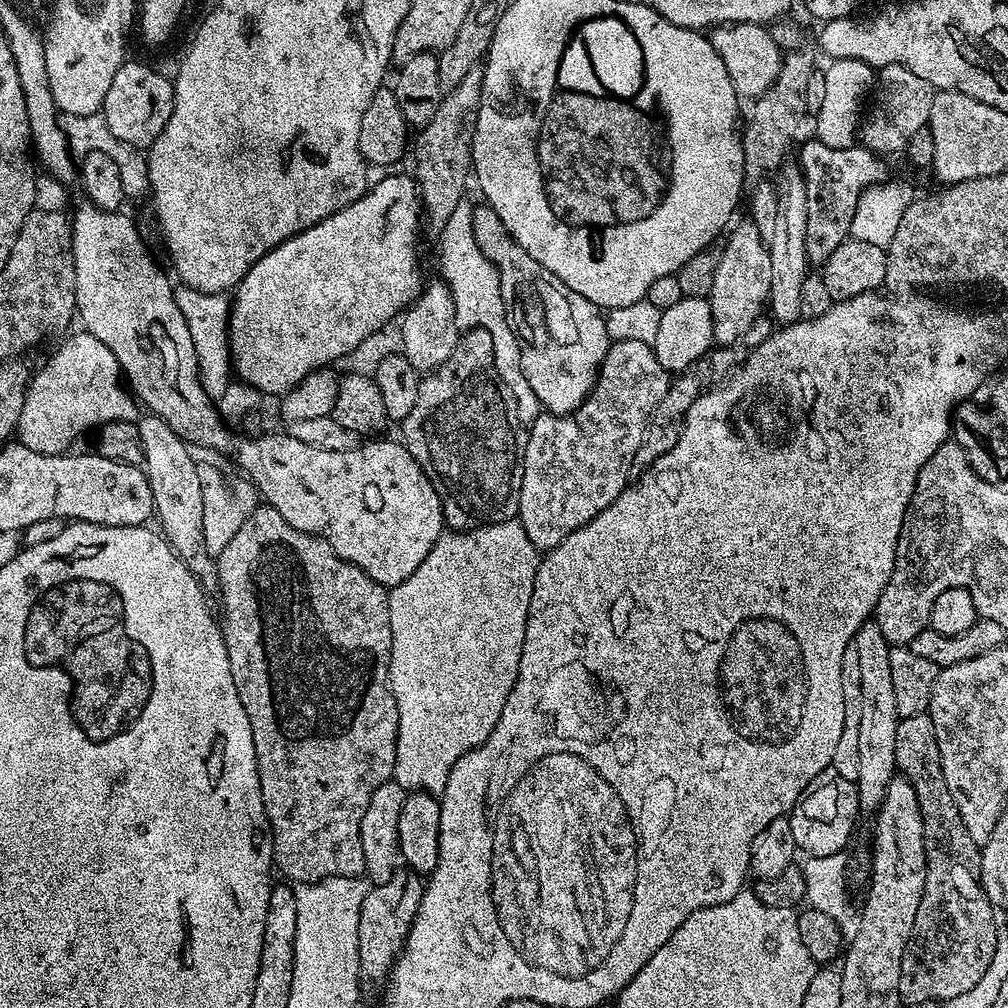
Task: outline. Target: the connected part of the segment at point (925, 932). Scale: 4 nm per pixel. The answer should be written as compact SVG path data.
M927 714L919 716L906 716L901 719L898 726L898 738L896 739L896 766L899 775L914 786L914 794L918 794L918 806L922 810L924 819L924 849L926 850L926 890L922 894L922 906L918 906L918 918L914 918L914 930L912 937L908 939L906 950L902 954L902 970L900 971L900 999L905 1005L919 1006L922 1002L947 1002L958 998L958 994L966 994L966 990L971 990L982 979L982 974L990 967L990 958L994 958L998 931L996 932L997 909L986 898L984 887L980 884L980 853L981 849L966 834L966 826L962 822L962 814L958 814L958 806L954 806L954 798L950 794L950 786L946 786L946 778L942 774L942 758L938 754L938 738L934 734L934 722Z

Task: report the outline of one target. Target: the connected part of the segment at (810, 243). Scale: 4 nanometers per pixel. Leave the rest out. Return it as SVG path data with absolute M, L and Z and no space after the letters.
M809 138L800 148L800 173L806 182L806 254L809 265L822 266L842 241L849 239L850 222L866 189L885 179L877 153L863 146L835 148Z

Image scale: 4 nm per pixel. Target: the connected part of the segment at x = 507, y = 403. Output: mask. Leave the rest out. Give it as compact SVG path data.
M469 328L461 335L450 356L421 379L414 410L406 414L402 428L403 443L434 486L449 529L467 530L479 528L483 523L497 524L511 520L519 513L526 428L516 415L512 391L495 368L491 332L484 328Z

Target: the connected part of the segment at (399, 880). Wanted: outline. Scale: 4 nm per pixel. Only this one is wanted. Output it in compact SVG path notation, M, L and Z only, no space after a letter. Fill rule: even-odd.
M397 874L390 882L369 887L366 898L362 898L362 910L358 914L358 958L365 981L387 981L418 914L424 885L425 881L415 874Z

